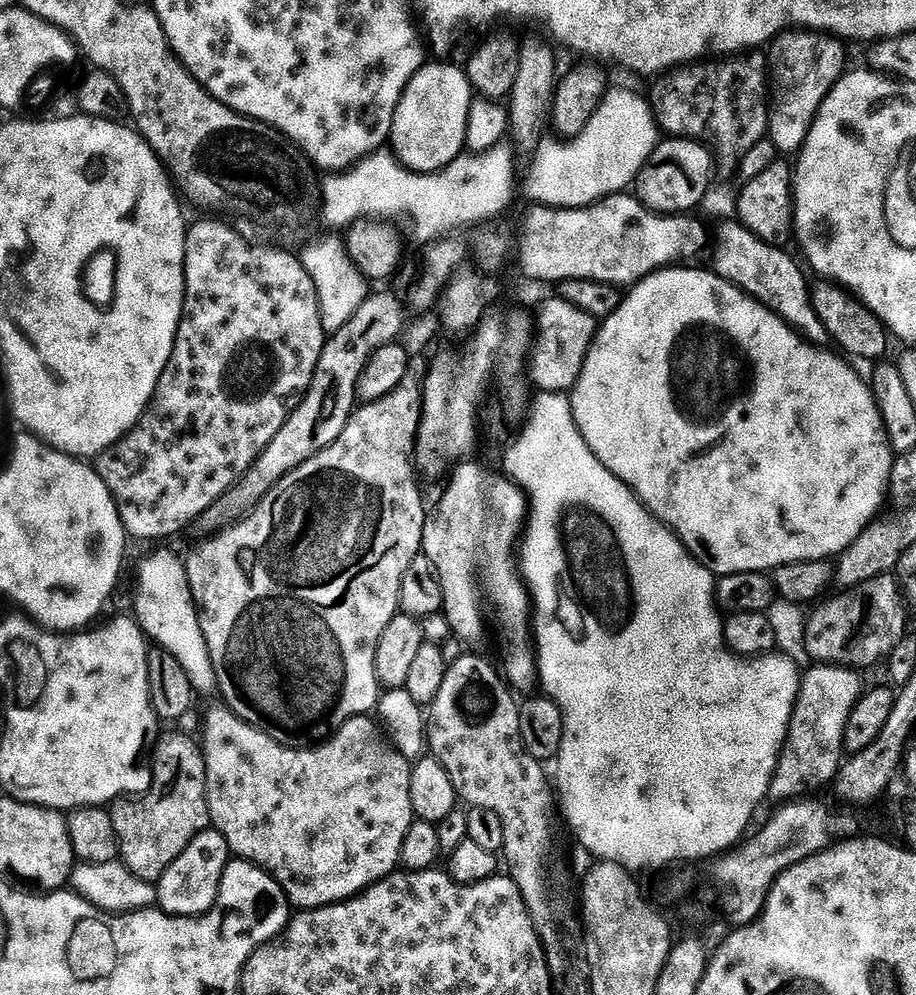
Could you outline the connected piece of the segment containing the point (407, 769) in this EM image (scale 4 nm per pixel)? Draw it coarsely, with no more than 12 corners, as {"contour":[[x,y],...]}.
{"contour":[[212,716],[211,827],[315,910],[401,867],[412,770]]}

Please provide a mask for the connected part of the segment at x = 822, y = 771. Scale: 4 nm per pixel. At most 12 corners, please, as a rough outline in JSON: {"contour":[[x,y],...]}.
{"contour":[[813,665],[797,685],[769,799],[835,779],[864,693],[855,669]]}

